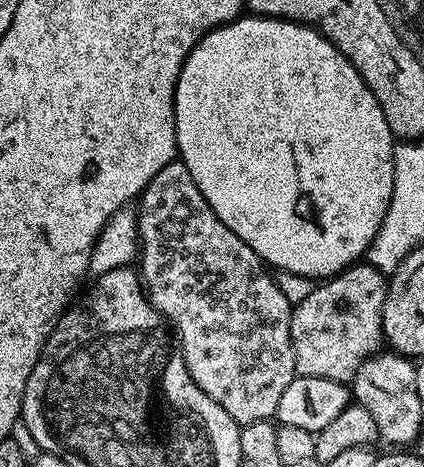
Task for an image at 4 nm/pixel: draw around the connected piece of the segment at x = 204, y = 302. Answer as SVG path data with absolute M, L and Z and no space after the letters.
M181 159L163 166L141 193L137 239L141 283L149 301L171 325L193 381L209 398L215 398L237 424L273 420L283 390L297 375L289 325L291 306L261 256L211 210Z

